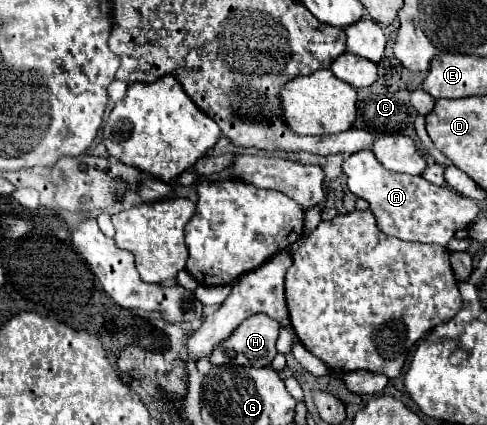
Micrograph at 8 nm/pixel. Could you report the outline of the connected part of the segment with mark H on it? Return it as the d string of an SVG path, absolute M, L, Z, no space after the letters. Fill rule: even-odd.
M252 315L246 319L232 337L220 343L210 361L214 365L232 363L232 365L250 365L250 367L270 367L276 357L276 339L280 333L278 321L268 315Z

